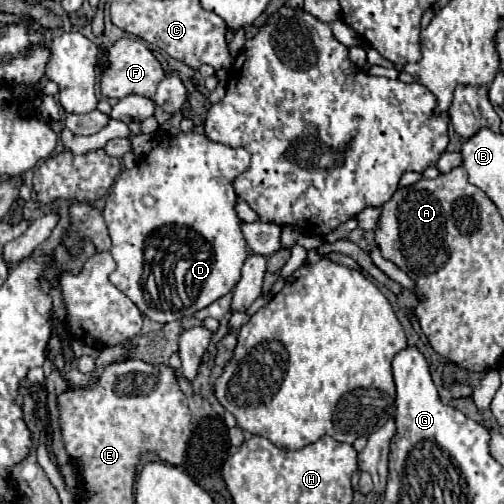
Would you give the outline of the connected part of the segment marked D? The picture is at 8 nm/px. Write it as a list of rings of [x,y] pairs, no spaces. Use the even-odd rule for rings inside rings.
[[[187,132],[175,138],[159,140],[147,158],[117,176],[103,208],[105,224],[113,240],[111,256],[117,264],[109,280],[151,320],[167,324],[179,320],[181,316],[193,316],[197,310],[203,310],[217,298],[231,292],[239,282],[241,266],[249,252],[243,232],[239,232],[241,220],[235,212],[237,194],[231,180],[235,180],[247,164],[247,150],[227,148],[207,140],[205,134]],[[145,194],[155,196],[155,206],[147,208],[141,202],[141,196]]]

